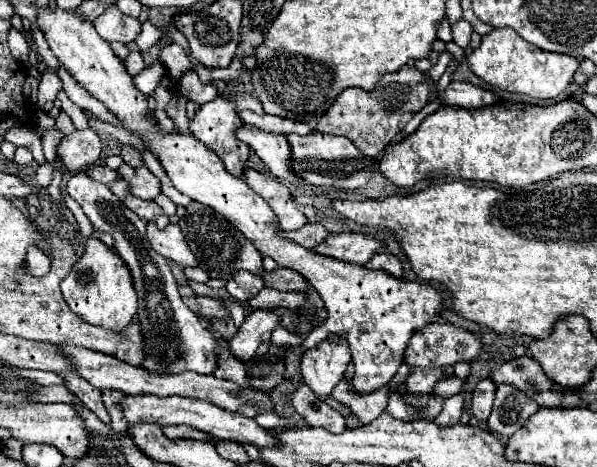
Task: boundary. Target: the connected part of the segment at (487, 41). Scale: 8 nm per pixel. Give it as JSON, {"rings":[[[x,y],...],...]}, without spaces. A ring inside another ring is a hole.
{"rings":[[[509,27],[493,29],[491,33],[483,35],[481,47],[467,57],[467,63],[469,69],[491,87],[511,93],[523,93],[535,99],[555,99],[573,81],[573,75],[579,69],[579,61],[575,57],[541,51],[539,47],[533,47],[525,39],[521,39]]]}

